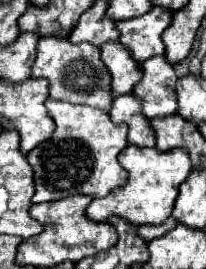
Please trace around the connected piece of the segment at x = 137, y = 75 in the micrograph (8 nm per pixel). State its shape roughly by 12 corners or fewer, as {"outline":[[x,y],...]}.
{"outline":[[118,42],[102,46],[112,98],[126,96],[142,68]]}

